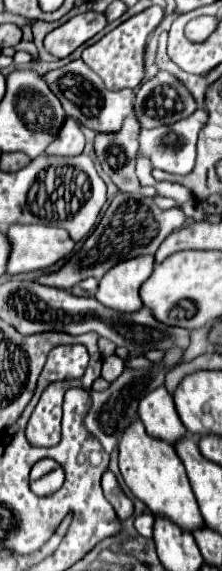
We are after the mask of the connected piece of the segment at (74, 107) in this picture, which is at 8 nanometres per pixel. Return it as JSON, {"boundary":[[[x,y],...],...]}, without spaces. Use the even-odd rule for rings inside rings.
{"boundary":[[[81,59],[71,61],[65,67],[47,73],[45,79],[51,91],[55,91],[55,95],[59,97],[65,113],[95,133],[117,133],[123,125],[123,119],[133,113],[135,91],[131,89],[109,91],[103,85],[103,81]]]}

